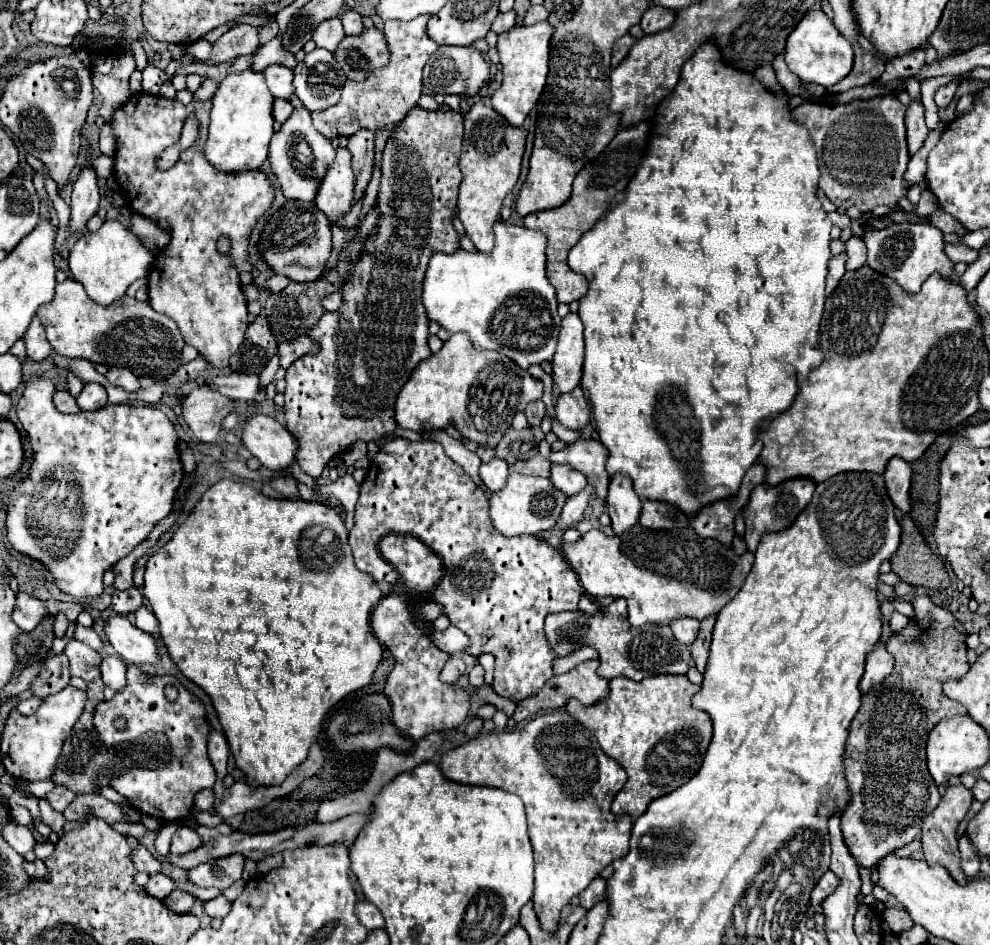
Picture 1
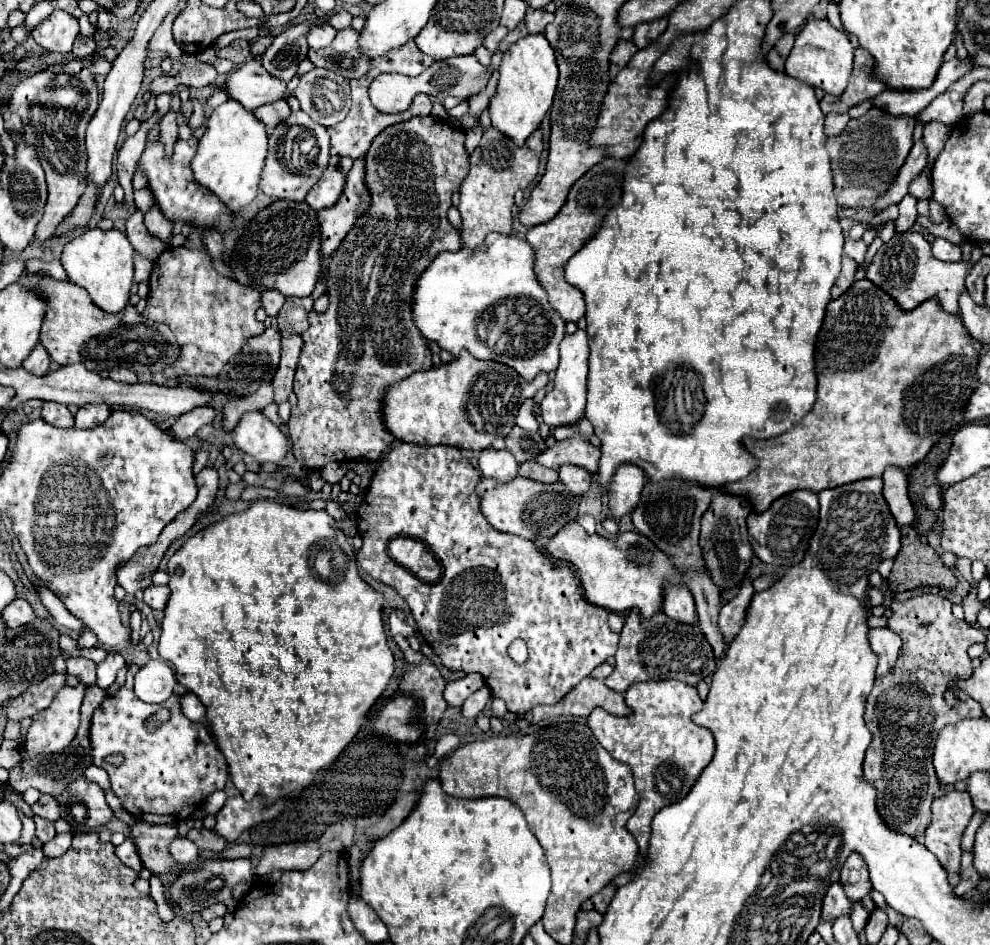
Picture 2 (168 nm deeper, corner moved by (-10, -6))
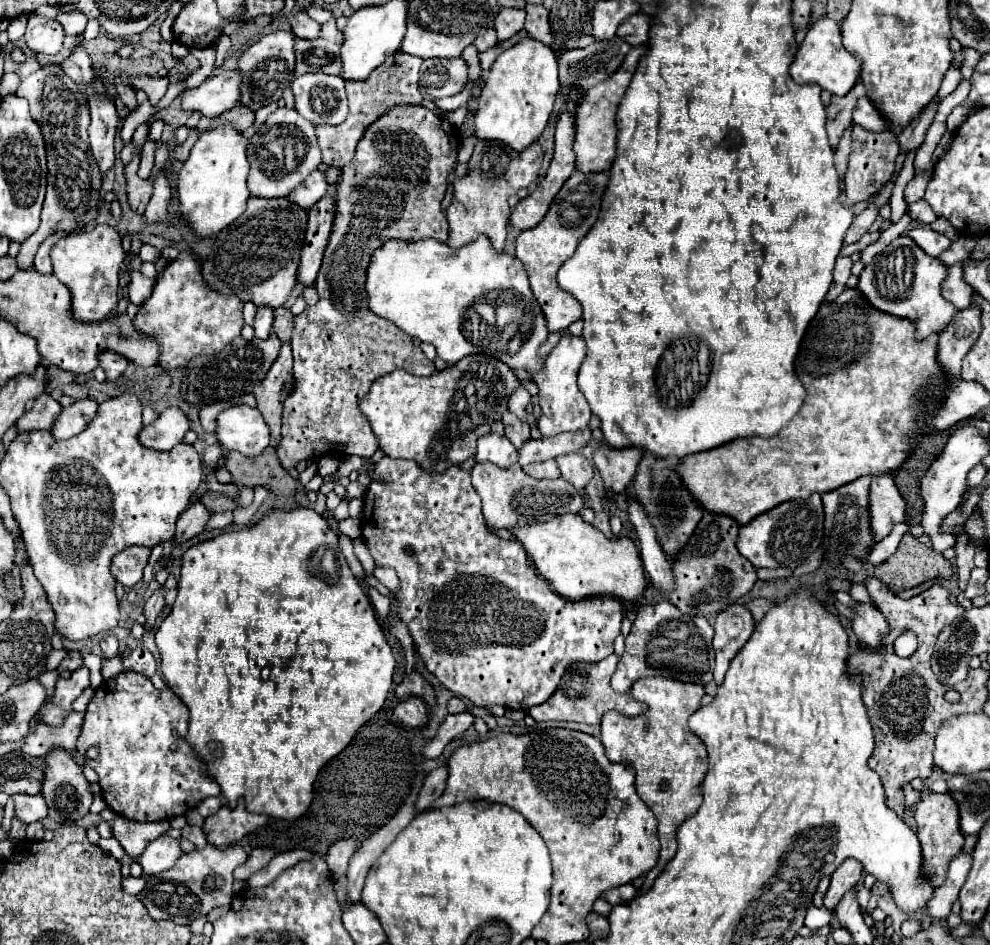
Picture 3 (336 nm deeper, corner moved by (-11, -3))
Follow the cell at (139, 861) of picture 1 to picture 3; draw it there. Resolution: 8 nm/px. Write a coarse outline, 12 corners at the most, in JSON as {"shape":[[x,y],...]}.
{"shape":[[100,839],[100,849],[118,861],[126,855],[122,845],[112,839]]}

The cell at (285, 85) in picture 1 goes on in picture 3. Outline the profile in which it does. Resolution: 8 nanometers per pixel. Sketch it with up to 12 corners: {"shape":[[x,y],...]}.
{"shape":[[230,69],[188,89],[182,109],[218,117],[240,105],[242,73]]}

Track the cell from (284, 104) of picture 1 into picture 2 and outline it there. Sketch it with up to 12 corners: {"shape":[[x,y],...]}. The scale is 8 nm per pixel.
{"shape":[[285,100],[255,108],[257,120],[269,130],[291,114]]}

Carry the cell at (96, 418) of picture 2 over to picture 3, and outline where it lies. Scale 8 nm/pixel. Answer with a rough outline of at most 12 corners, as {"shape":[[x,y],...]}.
{"shape":[[94,399],[62,409],[52,427],[56,439],[78,435],[98,413]]}

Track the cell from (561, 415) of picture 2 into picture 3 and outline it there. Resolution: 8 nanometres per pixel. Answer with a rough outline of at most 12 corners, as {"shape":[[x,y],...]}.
{"shape":[[564,333],[540,387],[544,437],[588,427],[592,413],[576,383],[584,339]]}

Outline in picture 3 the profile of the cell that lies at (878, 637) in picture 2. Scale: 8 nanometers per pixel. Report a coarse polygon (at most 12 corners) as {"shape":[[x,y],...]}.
{"shape":[[862,603],[852,619],[862,649],[876,651],[890,625]]}

